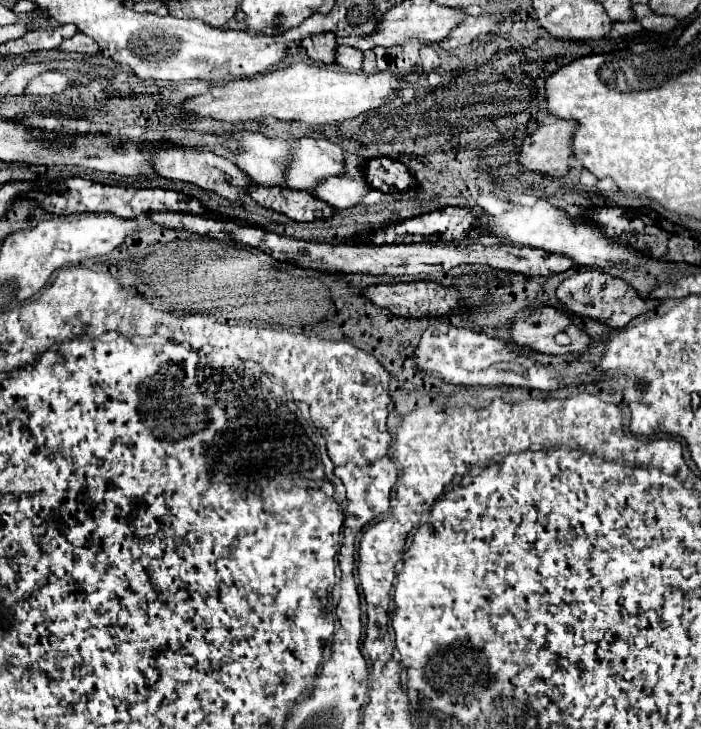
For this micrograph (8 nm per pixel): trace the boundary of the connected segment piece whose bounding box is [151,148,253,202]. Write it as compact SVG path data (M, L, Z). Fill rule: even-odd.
M155 148L155 150L151 150L151 158L153 158L153 166L155 166L157 174L161 174L163 178L195 184L203 190L209 190L209 192L215 192L215 194L227 198L229 202L241 202L247 196L249 186L253 184L251 178L247 174L243 174L243 170L237 168L231 160L211 154L207 150L195 152L195 150L179 150L179 148Z

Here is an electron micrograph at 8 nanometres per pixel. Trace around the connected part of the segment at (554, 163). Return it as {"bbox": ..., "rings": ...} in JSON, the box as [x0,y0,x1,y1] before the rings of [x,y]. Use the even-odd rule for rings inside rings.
{"bbox":[519,120,575,178],"rings":[[[571,120],[543,124],[523,140],[519,164],[529,172],[539,172],[549,178],[565,176],[569,170],[573,130],[575,122]]]}

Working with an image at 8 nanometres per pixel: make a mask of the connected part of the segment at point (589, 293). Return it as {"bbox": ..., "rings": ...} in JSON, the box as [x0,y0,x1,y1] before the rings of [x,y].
{"bbox":[557,270,651,328],"rings":[[[587,270],[587,272],[577,272],[577,274],[569,276],[557,288],[557,298],[565,304],[565,308],[569,312],[579,314],[579,316],[589,316],[611,328],[623,328],[633,318],[637,318],[639,314],[645,314],[651,308],[651,304],[647,300],[639,298],[639,294],[625,280],[615,278],[601,270]]]}

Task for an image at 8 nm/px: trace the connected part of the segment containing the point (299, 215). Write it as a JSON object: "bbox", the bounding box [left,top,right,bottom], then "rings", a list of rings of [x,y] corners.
{"bbox":[251,184,335,222],"rings":[[[255,184],[251,186],[251,198],[261,206],[281,212],[297,222],[329,220],[335,214],[335,208],[331,208],[327,202],[315,198],[309,192],[299,192],[291,188],[285,188],[283,192],[281,188],[267,188]]]}

